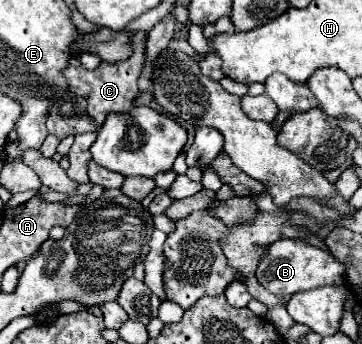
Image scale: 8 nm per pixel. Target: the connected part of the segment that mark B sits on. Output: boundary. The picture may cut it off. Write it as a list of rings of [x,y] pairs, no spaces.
[[[280,240],[268,248],[268,254],[260,260],[256,278],[270,294],[280,298],[290,298],[296,292],[312,290],[328,284],[344,284],[344,264],[336,262],[334,256],[322,252],[320,248],[304,240]]]

